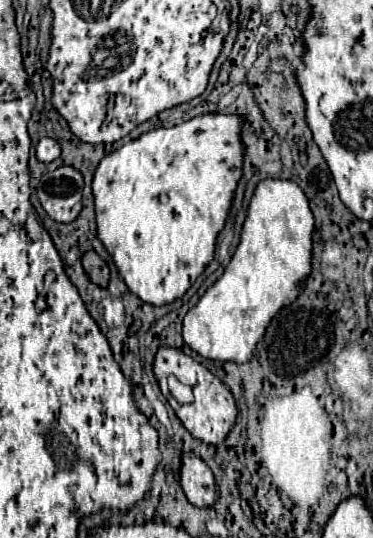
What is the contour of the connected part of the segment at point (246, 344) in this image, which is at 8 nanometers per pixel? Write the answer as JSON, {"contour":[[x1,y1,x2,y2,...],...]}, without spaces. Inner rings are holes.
{"contour":[[264,179,258,183,256,193,250,201,248,215,242,227,242,237,236,253,224,275,202,295,202,299,186,313,182,337,198,355,214,361,250,361,256,343,264,337,264,331,272,317,286,305,294,303,304,289,306,277,312,271,312,233,314,215,310,211,308,199,294,181]]}

